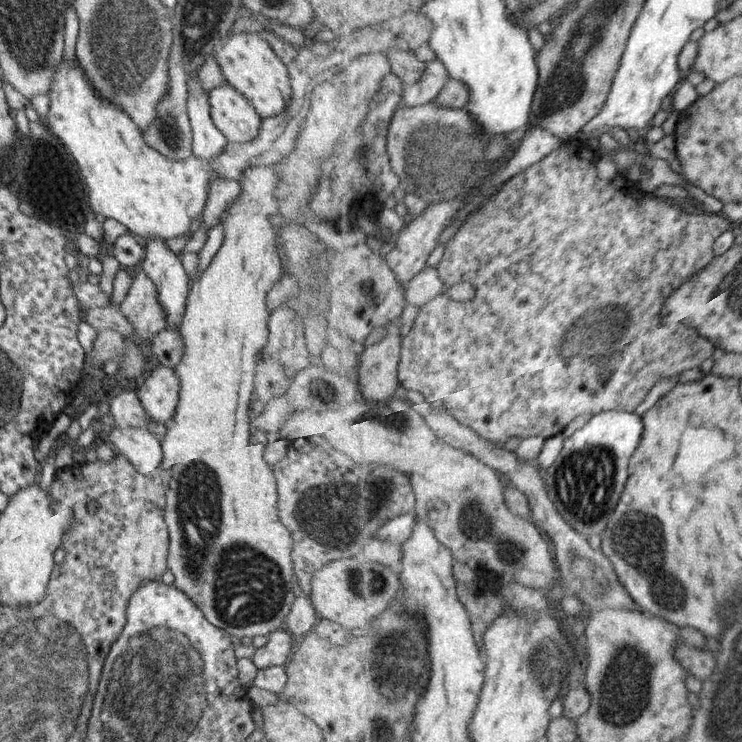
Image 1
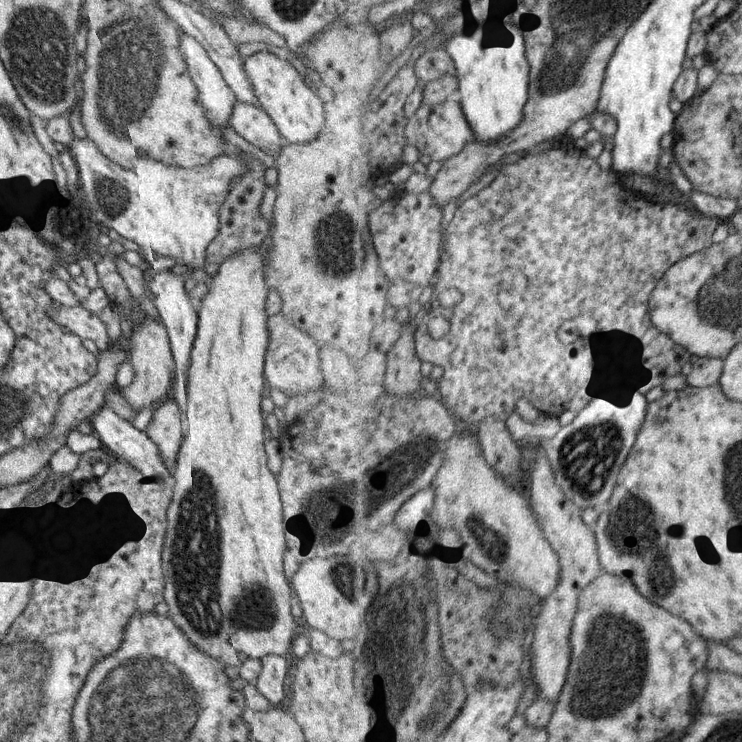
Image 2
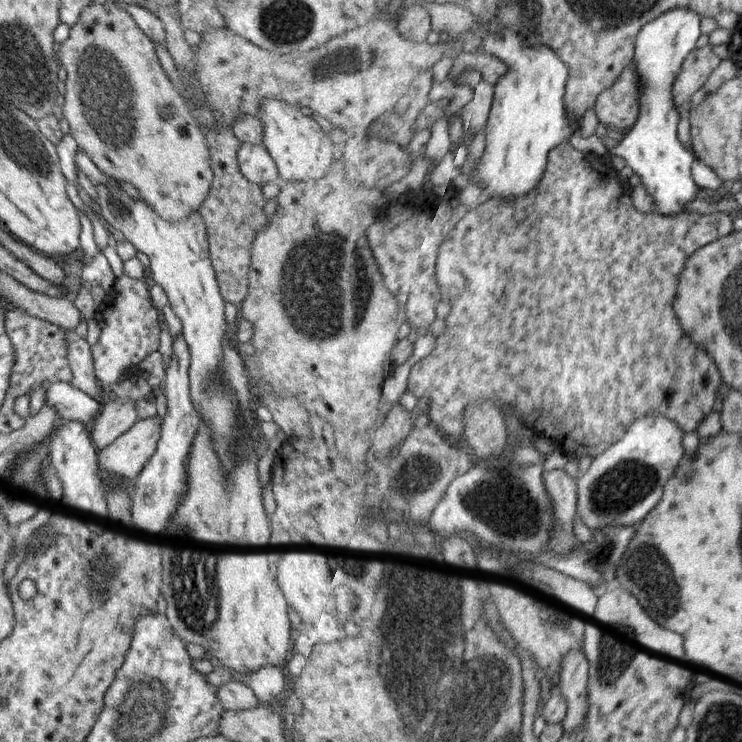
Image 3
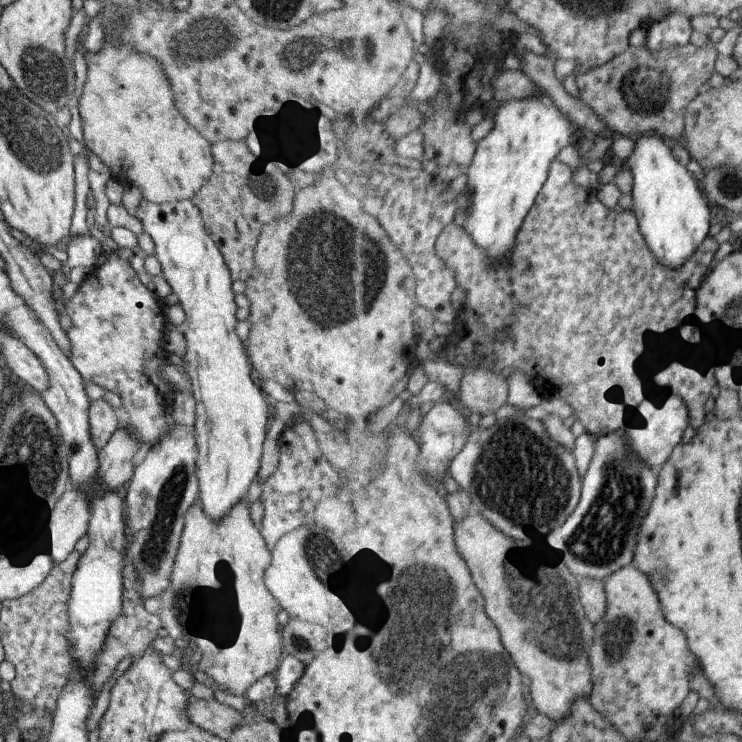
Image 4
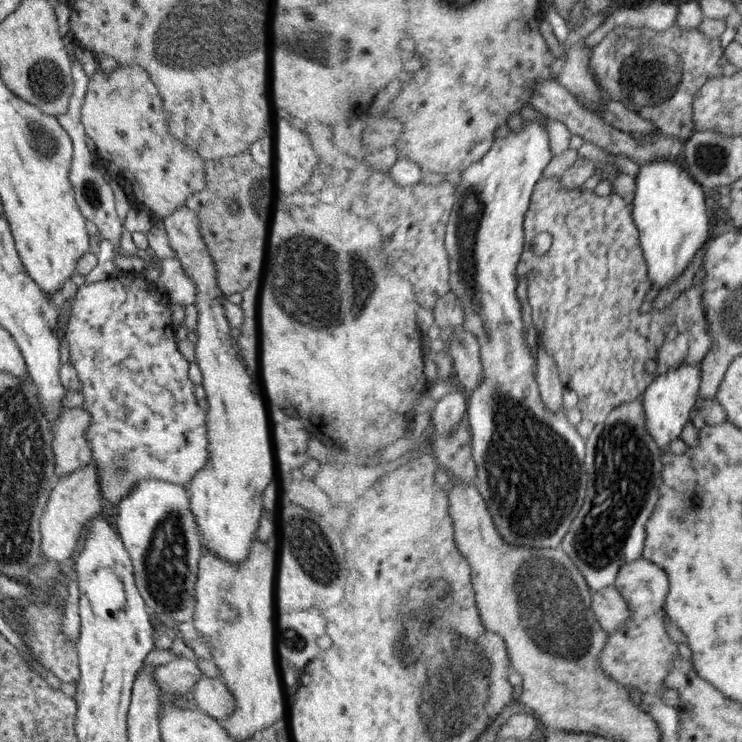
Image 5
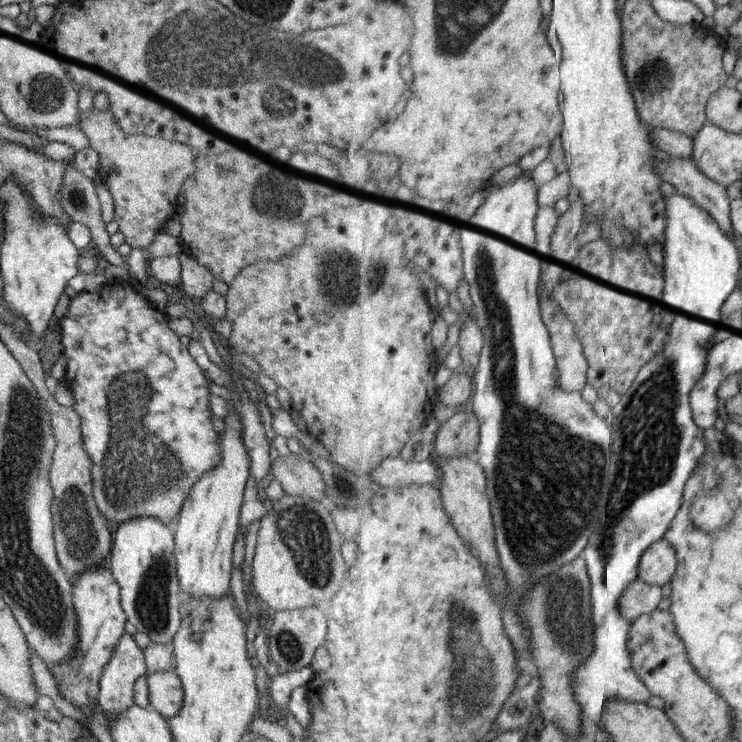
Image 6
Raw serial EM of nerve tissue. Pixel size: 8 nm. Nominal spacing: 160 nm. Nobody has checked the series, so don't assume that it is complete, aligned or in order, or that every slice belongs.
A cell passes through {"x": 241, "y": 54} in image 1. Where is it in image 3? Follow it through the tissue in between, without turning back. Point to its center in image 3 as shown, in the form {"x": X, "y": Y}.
{"x": 303, "y": 154}

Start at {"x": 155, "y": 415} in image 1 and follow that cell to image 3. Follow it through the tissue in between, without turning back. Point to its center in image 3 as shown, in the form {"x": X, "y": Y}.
{"x": 130, "y": 450}

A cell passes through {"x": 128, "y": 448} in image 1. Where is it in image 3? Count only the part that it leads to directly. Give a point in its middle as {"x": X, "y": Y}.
{"x": 73, "y": 406}

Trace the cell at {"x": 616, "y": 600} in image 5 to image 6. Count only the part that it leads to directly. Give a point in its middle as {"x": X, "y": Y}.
{"x": 640, "y": 599}

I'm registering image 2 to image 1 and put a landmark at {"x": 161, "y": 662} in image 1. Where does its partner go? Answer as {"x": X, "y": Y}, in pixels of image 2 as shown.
{"x": 156, "y": 676}

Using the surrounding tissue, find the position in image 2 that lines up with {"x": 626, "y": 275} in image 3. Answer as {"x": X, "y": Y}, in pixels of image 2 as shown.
{"x": 614, "y": 276}

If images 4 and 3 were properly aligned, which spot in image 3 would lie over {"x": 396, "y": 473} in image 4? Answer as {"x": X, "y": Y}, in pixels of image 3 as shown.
{"x": 394, "y": 489}

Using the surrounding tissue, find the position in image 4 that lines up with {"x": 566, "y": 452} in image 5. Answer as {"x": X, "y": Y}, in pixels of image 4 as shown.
{"x": 570, "y": 453}

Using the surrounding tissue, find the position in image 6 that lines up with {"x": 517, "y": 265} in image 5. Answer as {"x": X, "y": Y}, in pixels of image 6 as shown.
{"x": 531, "y": 270}

